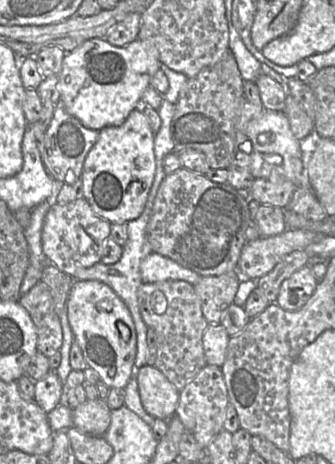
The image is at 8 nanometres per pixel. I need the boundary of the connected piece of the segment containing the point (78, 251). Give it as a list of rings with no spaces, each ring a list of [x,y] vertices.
[[[84,198],[66,204],[54,203],[44,218],[41,233],[43,253],[48,263],[73,277],[77,270],[100,262],[112,225],[108,220],[96,215]]]

